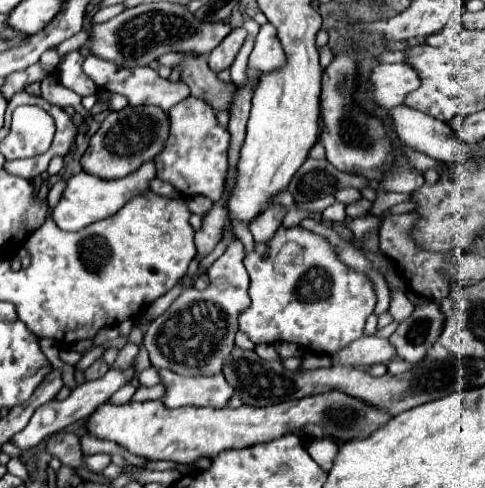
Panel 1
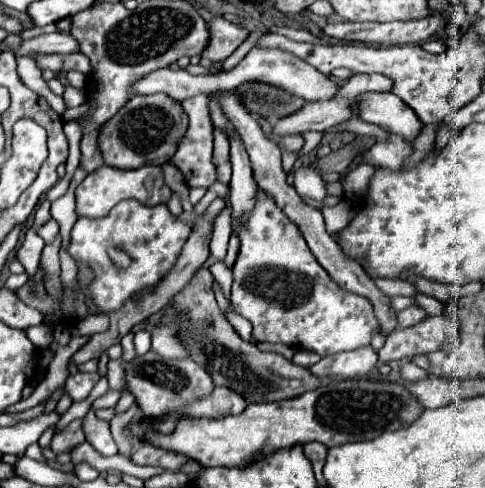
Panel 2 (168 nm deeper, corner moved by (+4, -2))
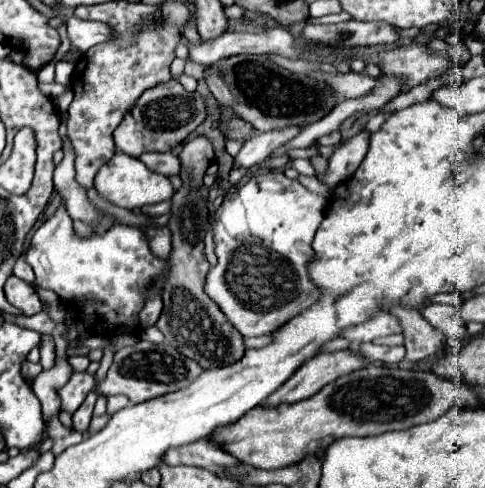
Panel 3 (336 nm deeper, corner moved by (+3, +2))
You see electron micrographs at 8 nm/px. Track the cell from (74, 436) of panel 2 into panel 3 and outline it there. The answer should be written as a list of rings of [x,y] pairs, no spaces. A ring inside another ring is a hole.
[[[90,392],[86,396],[86,400],[82,402],[82,406],[72,414],[72,430],[76,430],[76,432],[86,432],[88,430],[96,398],[98,398],[98,394],[96,392]]]

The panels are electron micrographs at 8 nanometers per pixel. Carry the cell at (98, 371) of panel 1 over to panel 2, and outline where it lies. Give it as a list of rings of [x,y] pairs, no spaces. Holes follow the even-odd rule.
[[[75,372],[65,380],[65,392],[73,402],[81,402],[89,396],[93,386],[99,382],[99,374],[87,374],[87,372]]]

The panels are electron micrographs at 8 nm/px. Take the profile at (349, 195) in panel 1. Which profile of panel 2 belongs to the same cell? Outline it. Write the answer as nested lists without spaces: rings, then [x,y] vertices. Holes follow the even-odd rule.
[[[301,166],[293,174],[295,174],[295,190],[299,196],[309,196],[315,200],[323,200],[327,196],[325,182],[311,166]]]

